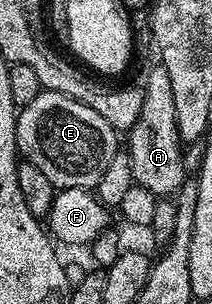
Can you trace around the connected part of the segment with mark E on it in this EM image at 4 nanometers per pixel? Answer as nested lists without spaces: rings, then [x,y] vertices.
[[[42,89],[31,105],[17,112],[17,150],[31,165],[41,170],[54,188],[96,188],[111,157],[119,149],[118,132],[113,130],[95,109],[67,97],[63,93]]]

